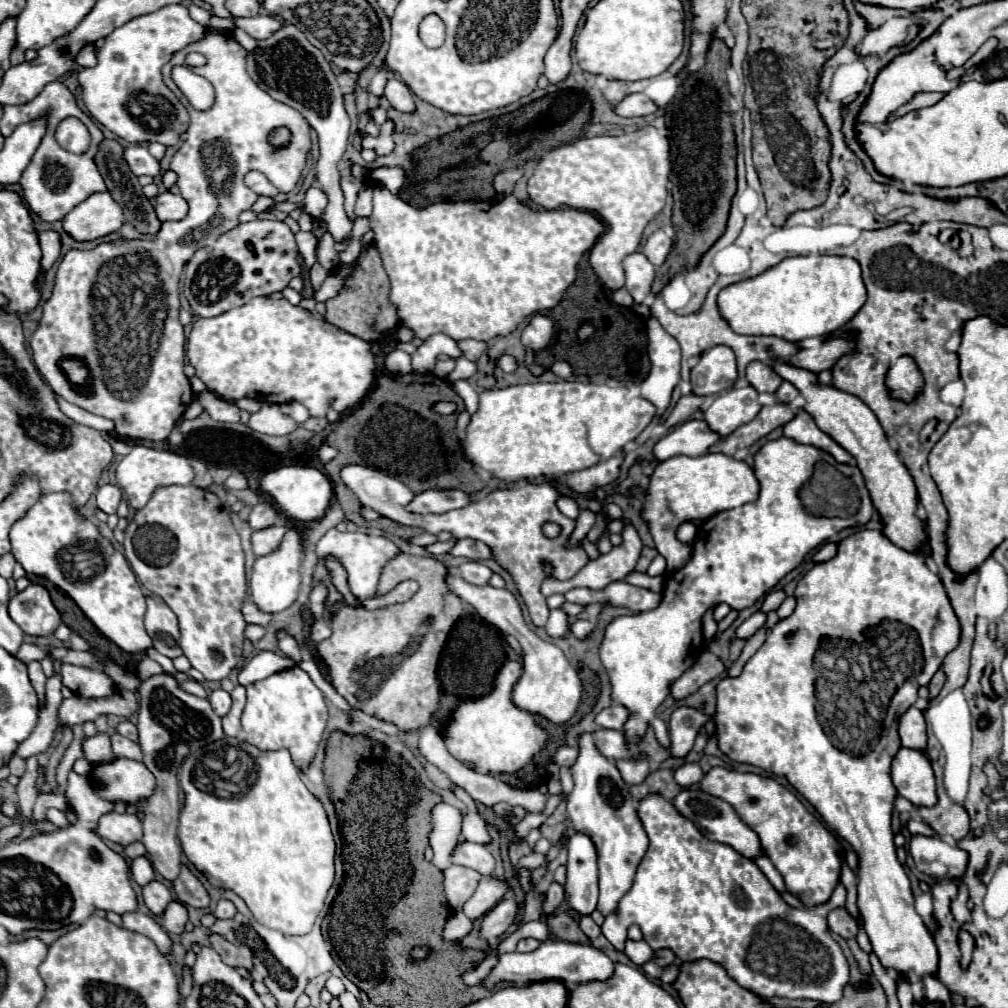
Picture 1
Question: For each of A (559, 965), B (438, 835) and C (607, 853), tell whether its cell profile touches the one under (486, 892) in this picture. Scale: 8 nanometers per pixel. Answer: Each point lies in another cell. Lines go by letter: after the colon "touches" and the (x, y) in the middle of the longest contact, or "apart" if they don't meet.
A: apart
B: apart
C: apart

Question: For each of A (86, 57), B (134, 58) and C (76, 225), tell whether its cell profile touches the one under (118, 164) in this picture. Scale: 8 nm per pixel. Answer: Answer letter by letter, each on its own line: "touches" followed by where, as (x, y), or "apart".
A: apart
B: touches (117, 138)
C: touches (117, 203)

